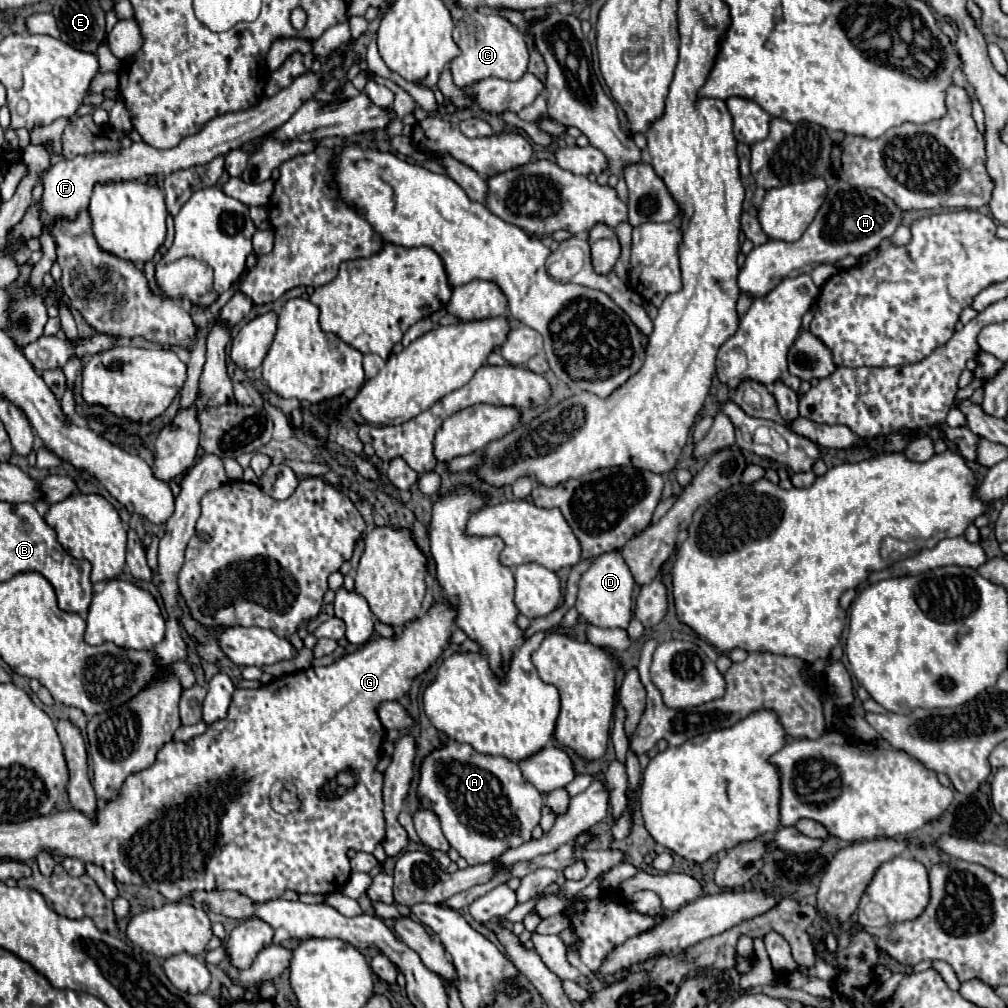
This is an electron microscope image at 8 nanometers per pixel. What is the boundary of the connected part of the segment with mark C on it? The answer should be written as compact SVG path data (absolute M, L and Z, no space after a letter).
M472 10L456 22L454 42L462 50L450 64L456 86L468 86L472 82L496 76L504 80L520 80L528 68L528 48L524 36L504 16L492 12Z

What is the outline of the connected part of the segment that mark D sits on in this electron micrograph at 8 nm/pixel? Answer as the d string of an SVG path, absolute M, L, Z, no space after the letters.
M608 552L594 560L594 564L582 574L580 590L576 598L576 610L584 616L592 626L598 628L628 628L632 618L632 586L634 578L628 570L620 552Z

